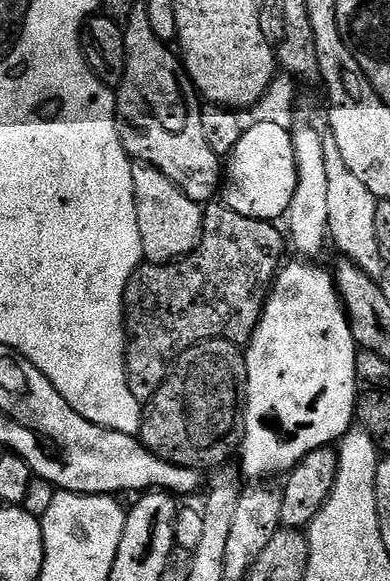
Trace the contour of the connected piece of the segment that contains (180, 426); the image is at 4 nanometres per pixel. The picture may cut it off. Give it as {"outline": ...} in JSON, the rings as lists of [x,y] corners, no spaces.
{"outline":[[[201,341],[178,357],[177,364],[169,370],[168,379],[144,406],[139,434],[141,444],[146,445],[159,459],[179,467],[213,471],[224,466],[228,462],[225,460],[240,450],[241,439],[245,436],[243,398],[246,387],[247,363],[242,346],[234,345],[232,341]]]}

